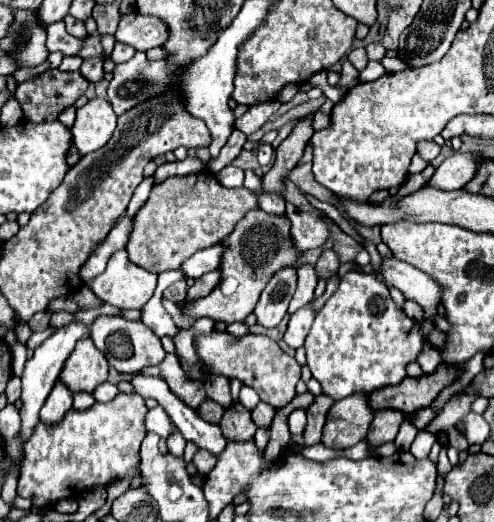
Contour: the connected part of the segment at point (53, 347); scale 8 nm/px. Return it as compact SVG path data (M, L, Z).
M71 323L67 327L61 327L55 331L53 337L49 337L47 341L43 341L37 349L35 349L35 355L25 363L25 371L21 375L21 409L19 409L19 415L21 415L21 441L25 443L29 439L29 435L33 435L35 431L35 425L39 423L39 409L43 407L47 395L51 393L53 389L53 383L57 383L57 377L67 361L67 357L71 355L71 351L75 349L75 343L87 333L87 325L83 323Z

